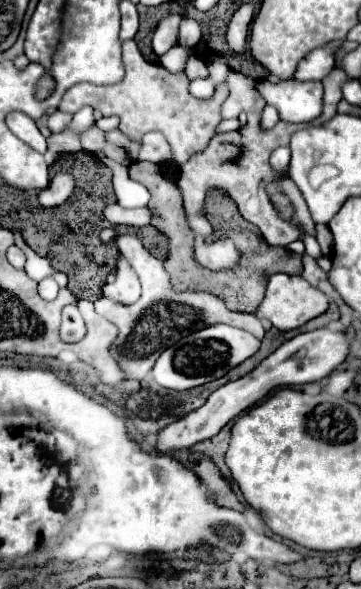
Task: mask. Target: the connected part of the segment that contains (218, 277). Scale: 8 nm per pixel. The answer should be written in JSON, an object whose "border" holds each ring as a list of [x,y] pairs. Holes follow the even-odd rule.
{"border":[[[132,163],[130,165],[130,179],[142,183],[150,195],[150,207],[156,211],[152,225],[154,227],[164,227],[164,233],[168,231],[168,239],[170,239],[170,255],[166,259],[166,271],[170,275],[172,287],[176,291],[206,291],[216,295],[218,299],[222,299],[226,303],[226,307],[230,311],[244,311],[244,313],[254,313],[264,297],[264,289],[266,289],[266,279],[274,273],[292,273],[292,275],[300,275],[302,273],[302,257],[288,251],[286,247],[270,247],[262,233],[256,229],[256,225],[248,223],[240,213],[238,207],[234,205],[234,201],[224,193],[224,197],[218,197],[218,201],[224,201],[224,219],[216,219],[218,227],[214,227],[214,235],[228,235],[236,241],[242,259],[236,265],[236,269],[230,271],[208,271],[204,269],[196,259],[194,259],[194,249],[192,249],[192,241],[190,241],[190,231],[188,231],[188,223],[186,217],[182,215],[180,205],[172,205],[168,201],[168,179],[164,177],[164,173],[160,171],[160,167],[156,163]],[[262,275],[264,275],[264,287],[262,287]]]}

